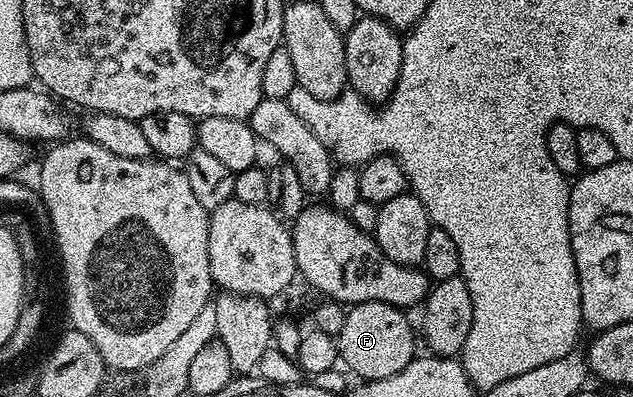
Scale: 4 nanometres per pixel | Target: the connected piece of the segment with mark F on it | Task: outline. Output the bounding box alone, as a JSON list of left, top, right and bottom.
[338,302,417,380]

